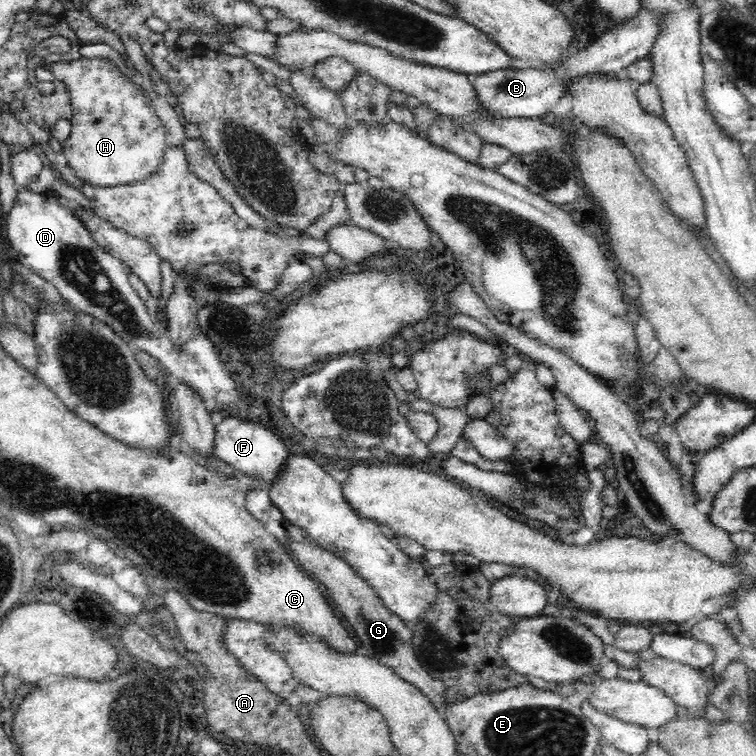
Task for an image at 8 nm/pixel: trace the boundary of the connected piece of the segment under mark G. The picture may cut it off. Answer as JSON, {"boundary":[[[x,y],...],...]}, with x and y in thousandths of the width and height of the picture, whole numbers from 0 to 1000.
{"boundary":[[[380,704],[378,710],[381,710],[380,725],[385,728],[389,738],[394,739],[394,746],[405,757],[414,759],[417,767],[426,770],[433,784],[437,786],[438,796],[446,802],[454,820],[470,839],[475,856],[472,864],[489,866],[499,870],[500,876],[508,881],[515,881],[529,897],[553,909],[553,913],[557,913],[567,923],[578,939],[586,943],[597,929],[590,927],[590,922],[587,922],[587,903],[569,894],[554,877],[546,858],[546,835],[537,829],[526,813],[505,799],[500,784],[495,783],[484,767],[474,762],[452,737],[439,729],[426,726],[421,720],[413,722],[410,717],[392,717]]]}

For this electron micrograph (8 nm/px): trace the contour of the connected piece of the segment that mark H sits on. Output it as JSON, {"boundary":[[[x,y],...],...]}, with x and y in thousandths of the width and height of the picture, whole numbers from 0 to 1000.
{"boundary":[[[106,77],[66,86],[77,112],[86,112],[97,143],[95,172],[85,187],[85,204],[110,243],[161,246],[204,230],[220,201],[217,161],[201,146],[187,114],[161,98],[143,77]]]}

